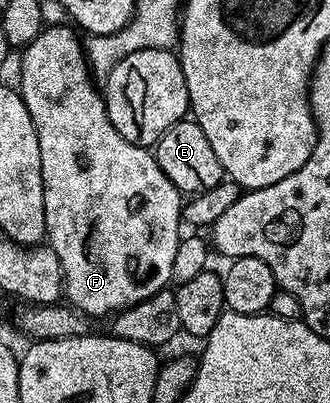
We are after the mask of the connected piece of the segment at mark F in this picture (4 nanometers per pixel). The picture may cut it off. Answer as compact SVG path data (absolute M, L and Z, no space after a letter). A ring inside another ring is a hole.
M66 24L46 26L27 46L23 47L19 55L21 63L17 88L22 95L22 101L29 110L34 130L37 131L38 146L41 147L42 198L45 208L45 227L47 228L45 241L53 251L57 251L57 259L63 272L66 304L81 310L89 319L107 316L110 318L123 309L129 308L130 305L141 303L141 299L149 299L149 295L157 295L157 291L168 288L173 271L173 258L177 256L177 247L181 240L179 225L181 226L183 195L169 181L168 176L161 171L154 154L148 148L129 143L113 127L112 121L108 117L106 100L100 92L97 93L93 85L90 66L83 55L82 42L68 27L70 26Z

